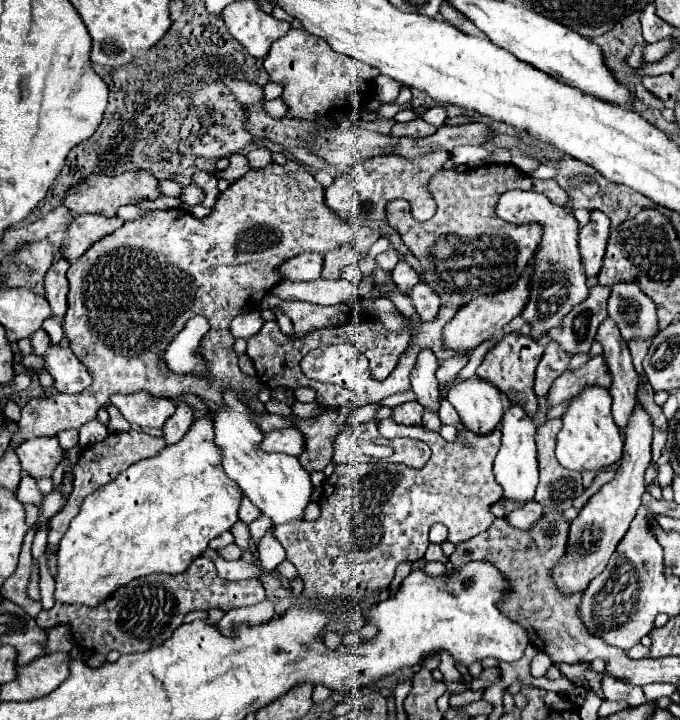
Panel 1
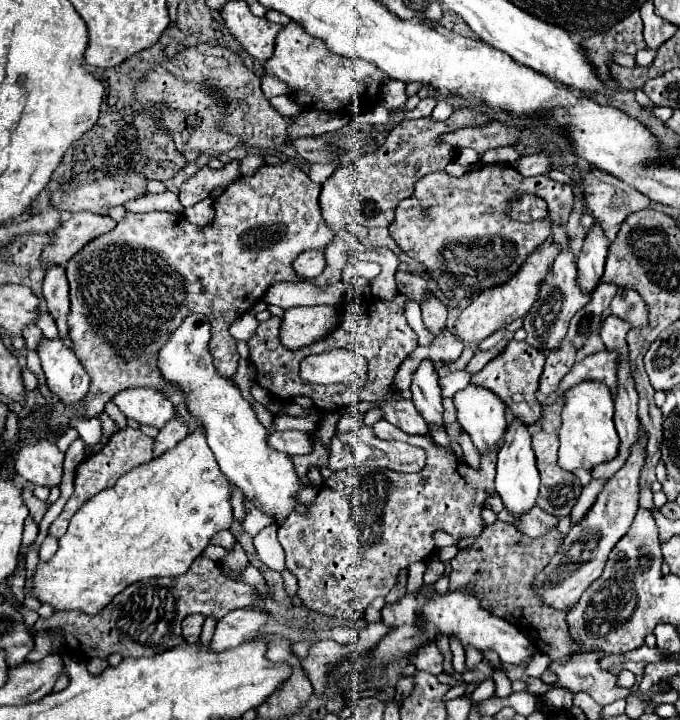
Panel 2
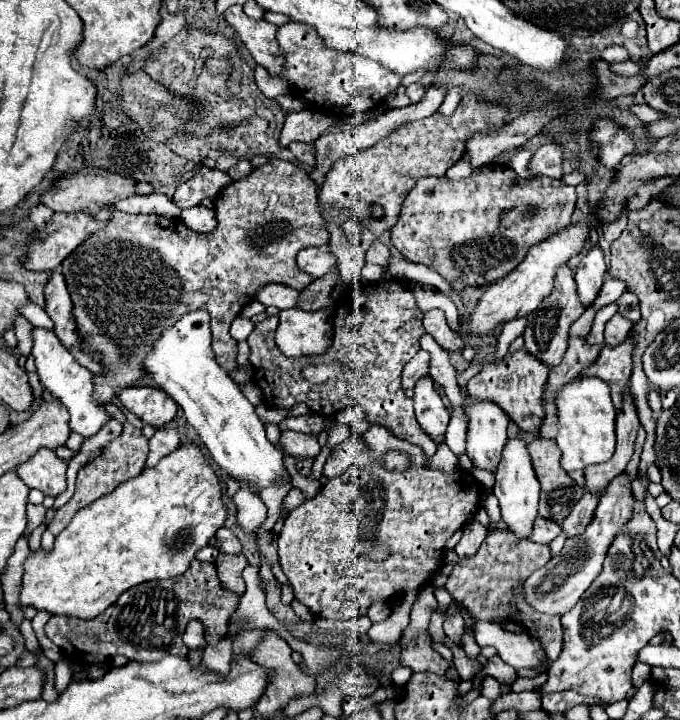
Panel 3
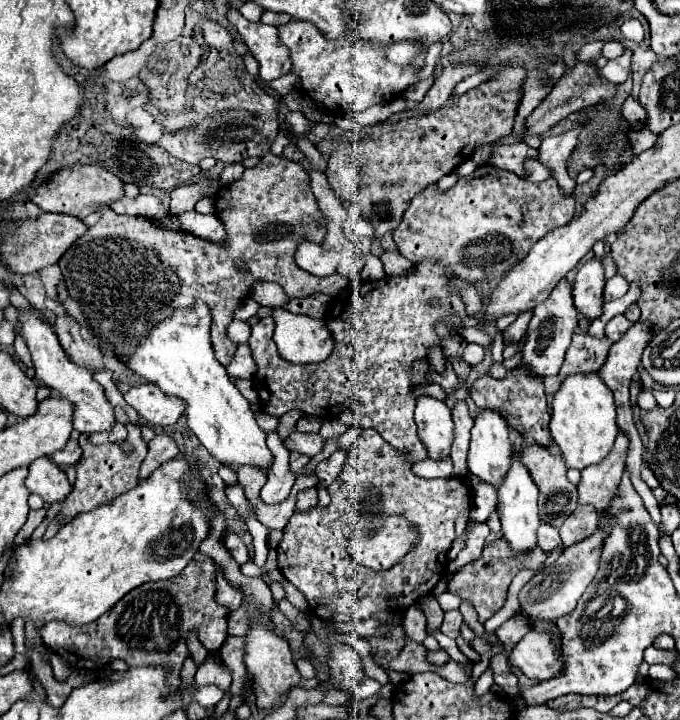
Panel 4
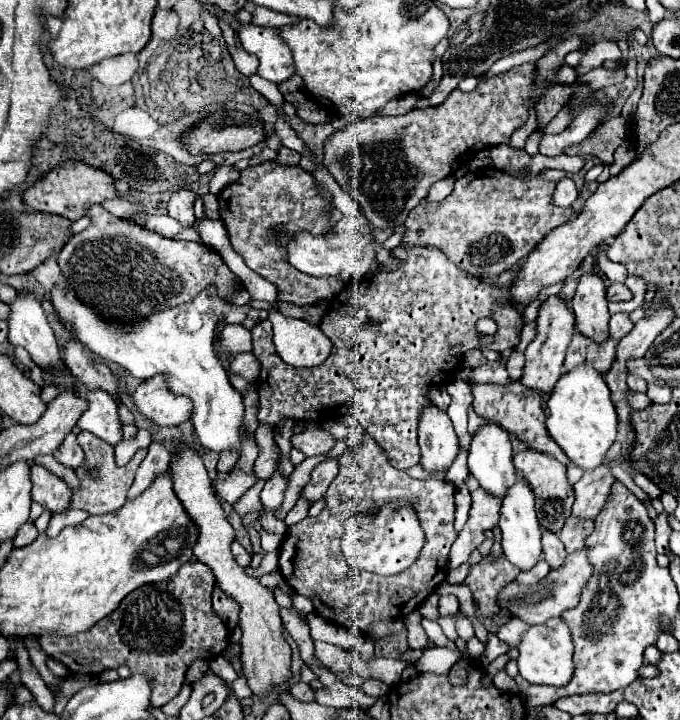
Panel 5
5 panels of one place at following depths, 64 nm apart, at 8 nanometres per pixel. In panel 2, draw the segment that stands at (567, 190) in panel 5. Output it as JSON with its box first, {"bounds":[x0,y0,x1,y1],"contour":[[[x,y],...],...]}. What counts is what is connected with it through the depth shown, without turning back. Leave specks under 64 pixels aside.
{"bounds":[518,152,552,176],"contour":[[[538,152],[538,154],[532,154],[532,156],[522,156],[518,160],[518,170],[524,174],[524,176],[538,176],[538,174],[544,174],[548,172],[552,166],[548,162],[548,156],[546,152]]]}

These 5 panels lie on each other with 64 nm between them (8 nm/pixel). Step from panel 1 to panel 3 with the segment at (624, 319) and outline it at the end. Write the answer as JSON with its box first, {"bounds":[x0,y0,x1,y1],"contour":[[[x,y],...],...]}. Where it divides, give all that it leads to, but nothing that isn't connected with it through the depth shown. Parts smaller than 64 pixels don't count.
{"bounds":[616,292,640,324],"contour":[[[624,292],[624,296],[620,296],[616,304],[618,304],[618,314],[622,314],[634,324],[640,320],[640,304],[632,292]]]}

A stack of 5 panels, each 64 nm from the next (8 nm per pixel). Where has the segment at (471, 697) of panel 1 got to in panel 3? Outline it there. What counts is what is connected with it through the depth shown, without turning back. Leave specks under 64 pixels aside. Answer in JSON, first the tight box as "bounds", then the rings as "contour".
{"bounds":[480,676,500,700],"contour":[[[486,676],[482,680],[482,686],[480,686],[480,696],[488,698],[488,700],[496,700],[500,696],[500,684],[496,682],[496,678],[492,676]]]}

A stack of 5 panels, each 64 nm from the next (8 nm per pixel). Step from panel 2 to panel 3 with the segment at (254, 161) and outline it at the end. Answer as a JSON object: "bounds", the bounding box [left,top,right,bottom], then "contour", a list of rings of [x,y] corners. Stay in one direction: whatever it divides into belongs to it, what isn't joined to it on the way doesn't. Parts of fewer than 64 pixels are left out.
{"bounds":[228,160,254,180],"contour":[[[238,160],[238,162],[228,170],[228,174],[230,174],[234,180],[240,180],[240,178],[248,176],[252,170],[254,170],[254,166],[250,164],[250,160]]]}

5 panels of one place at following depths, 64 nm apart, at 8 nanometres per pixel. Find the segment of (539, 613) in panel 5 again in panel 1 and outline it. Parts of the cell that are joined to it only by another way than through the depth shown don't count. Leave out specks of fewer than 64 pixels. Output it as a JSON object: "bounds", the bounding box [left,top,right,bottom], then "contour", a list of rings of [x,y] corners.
{"bounds":[554,402,652,594],"contour":[[[636,402],[636,408],[632,410],[632,416],[628,420],[628,426],[624,428],[624,454],[622,454],[622,464],[616,472],[616,478],[604,484],[600,492],[596,492],[588,500],[588,504],[580,508],[578,516],[570,524],[568,550],[554,568],[554,580],[562,592],[572,594],[572,592],[584,590],[590,584],[590,580],[606,568],[618,542],[624,538],[626,530],[630,528],[630,522],[634,520],[640,508],[640,498],[646,492],[644,474],[652,460],[650,444],[652,444],[652,418],[644,410],[644,406]]]}

